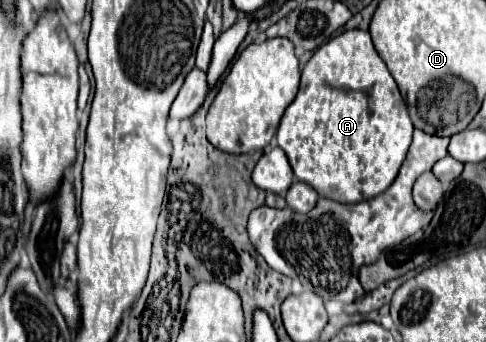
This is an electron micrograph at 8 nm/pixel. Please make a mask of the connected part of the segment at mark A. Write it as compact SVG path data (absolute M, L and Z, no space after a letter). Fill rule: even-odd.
M347 30L315 50L305 64L299 92L281 118L277 142L289 158L295 178L313 186L319 196L335 202L363 202L391 186L407 156L411 136L413 124L409 120L407 104L385 62L377 54L369 32Z

